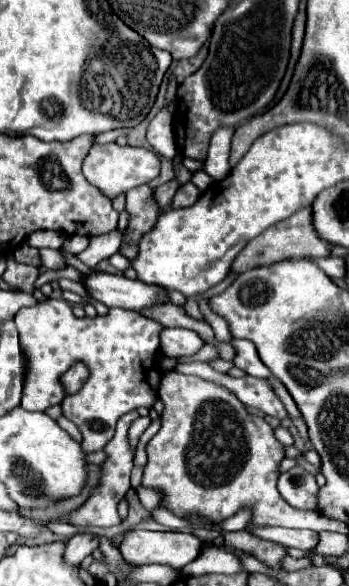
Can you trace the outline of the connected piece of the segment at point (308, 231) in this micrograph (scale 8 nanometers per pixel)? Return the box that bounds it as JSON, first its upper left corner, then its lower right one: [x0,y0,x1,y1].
[231,206,331,274]

